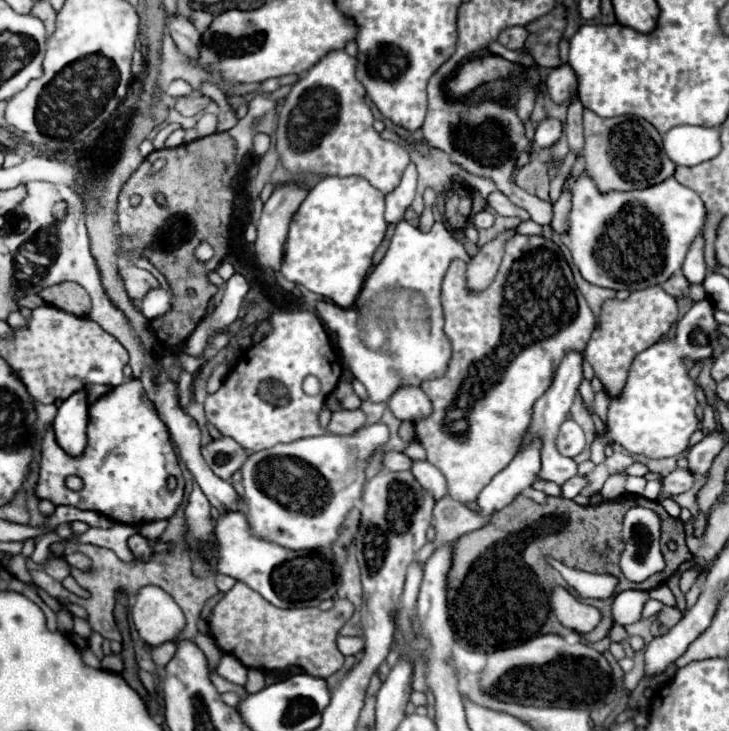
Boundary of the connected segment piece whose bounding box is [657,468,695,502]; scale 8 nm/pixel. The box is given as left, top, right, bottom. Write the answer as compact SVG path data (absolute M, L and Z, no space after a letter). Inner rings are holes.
M673 470L671 474L667 474L661 482L661 494L659 494L659 502L665 500L665 498L673 498L677 494L683 494L687 492L695 482L695 476L689 472L689 470Z

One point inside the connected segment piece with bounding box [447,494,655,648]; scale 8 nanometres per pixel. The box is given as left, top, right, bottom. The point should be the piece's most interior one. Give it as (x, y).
(499, 570)

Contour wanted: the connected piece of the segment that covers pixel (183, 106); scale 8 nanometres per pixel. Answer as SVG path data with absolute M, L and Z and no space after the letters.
M199 96L199 98L179 98L175 108L183 116L195 116L195 114L205 110L207 102L209 102L209 98L203 98L203 96Z

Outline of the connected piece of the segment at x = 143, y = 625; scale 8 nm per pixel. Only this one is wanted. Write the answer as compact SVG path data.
M147 586L137 592L131 612L139 636L149 646L175 642L187 626L183 610L175 600L171 600L171 596L167 596L167 592L155 586Z

